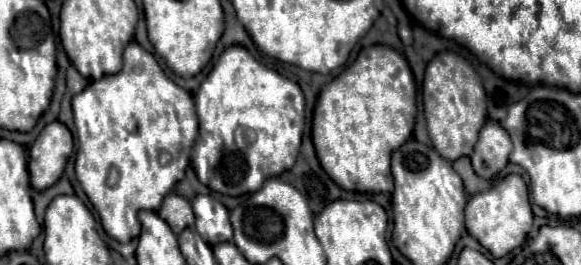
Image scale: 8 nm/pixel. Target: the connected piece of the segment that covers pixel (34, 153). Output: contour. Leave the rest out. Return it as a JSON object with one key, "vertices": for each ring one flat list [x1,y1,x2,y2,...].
{"vertices":[[61,121,49,123,39,133,35,143,29,147,31,187,43,191,55,185,63,175,71,151,73,151,71,131]]}

